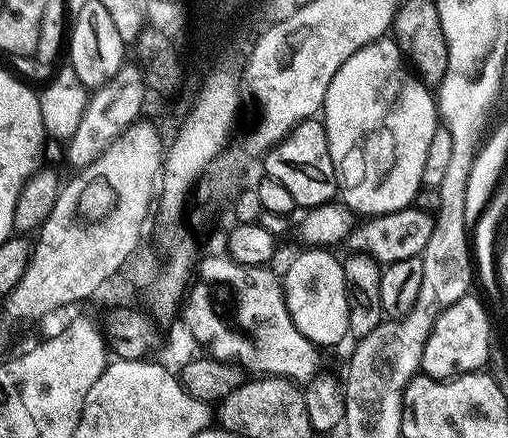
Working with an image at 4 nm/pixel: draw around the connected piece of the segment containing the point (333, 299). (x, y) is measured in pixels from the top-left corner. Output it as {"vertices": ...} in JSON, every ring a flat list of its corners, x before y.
{"vertices":[[305,249,302,250,296,261,289,265,289,273,283,277,284,295,286,307,289,309,290,317,301,334,317,347,322,345,335,345,350,332,348,317,351,312,351,297,349,284,344,277,342,260,335,257,327,249]]}

